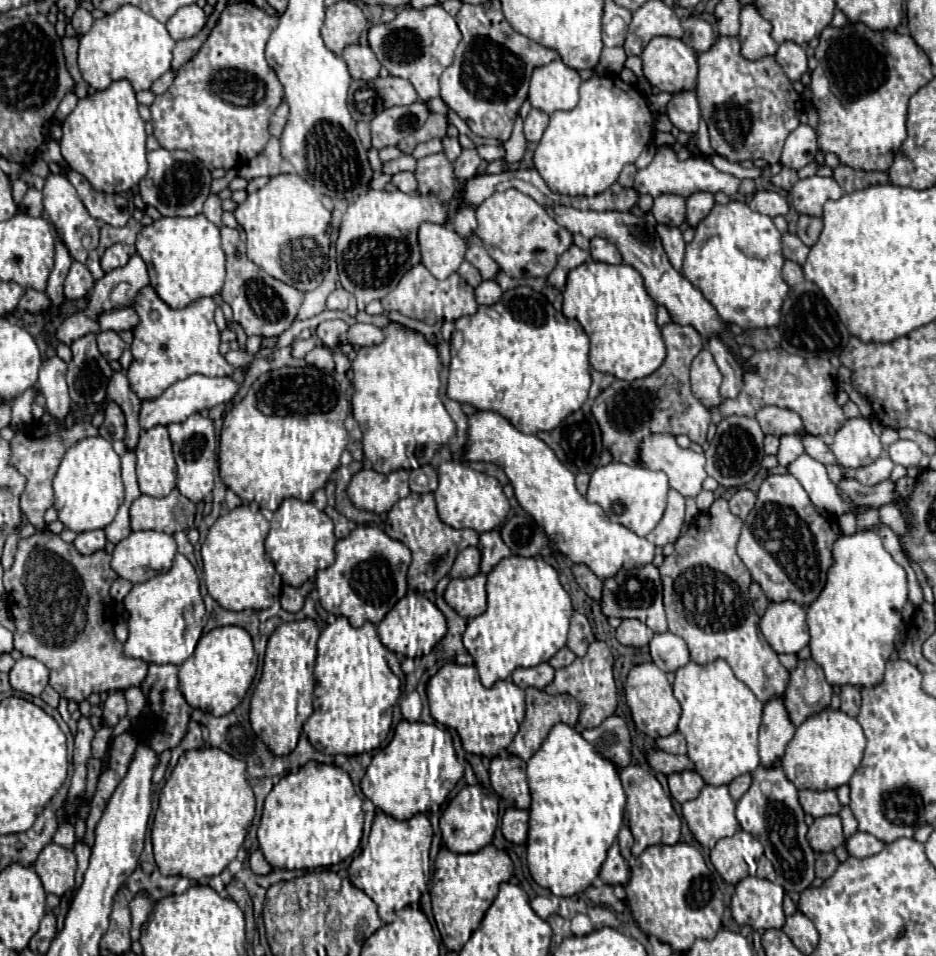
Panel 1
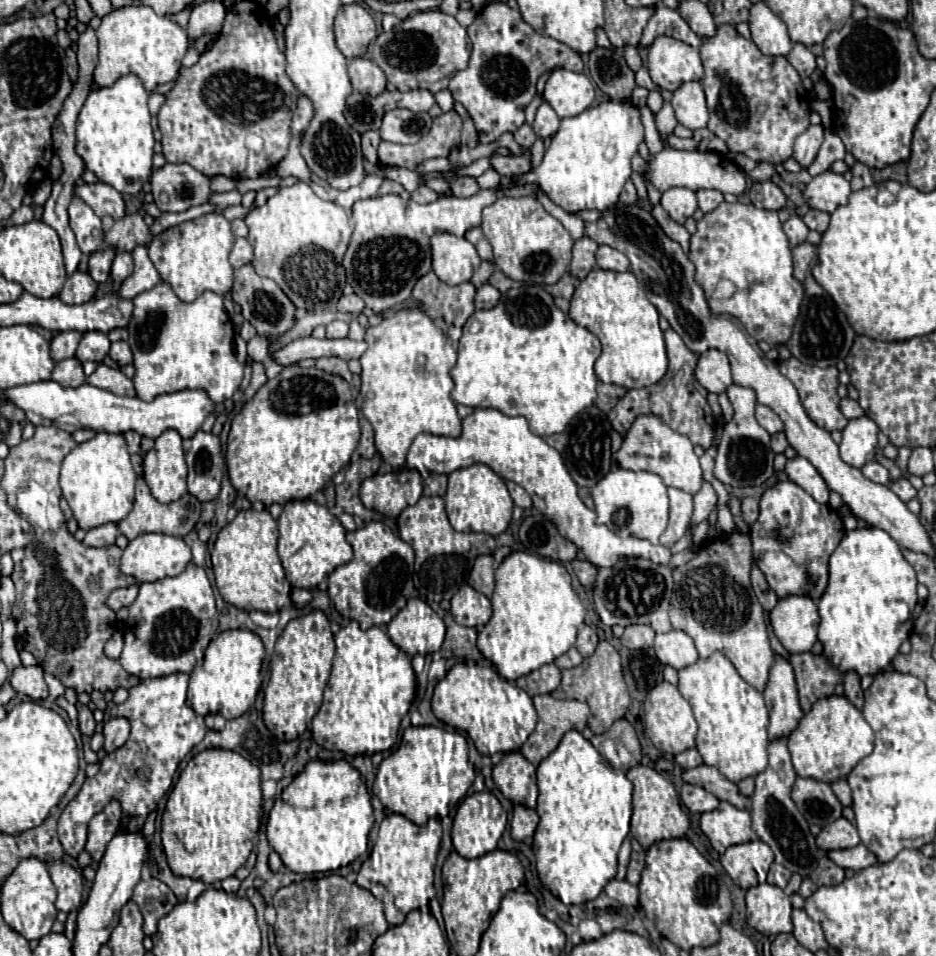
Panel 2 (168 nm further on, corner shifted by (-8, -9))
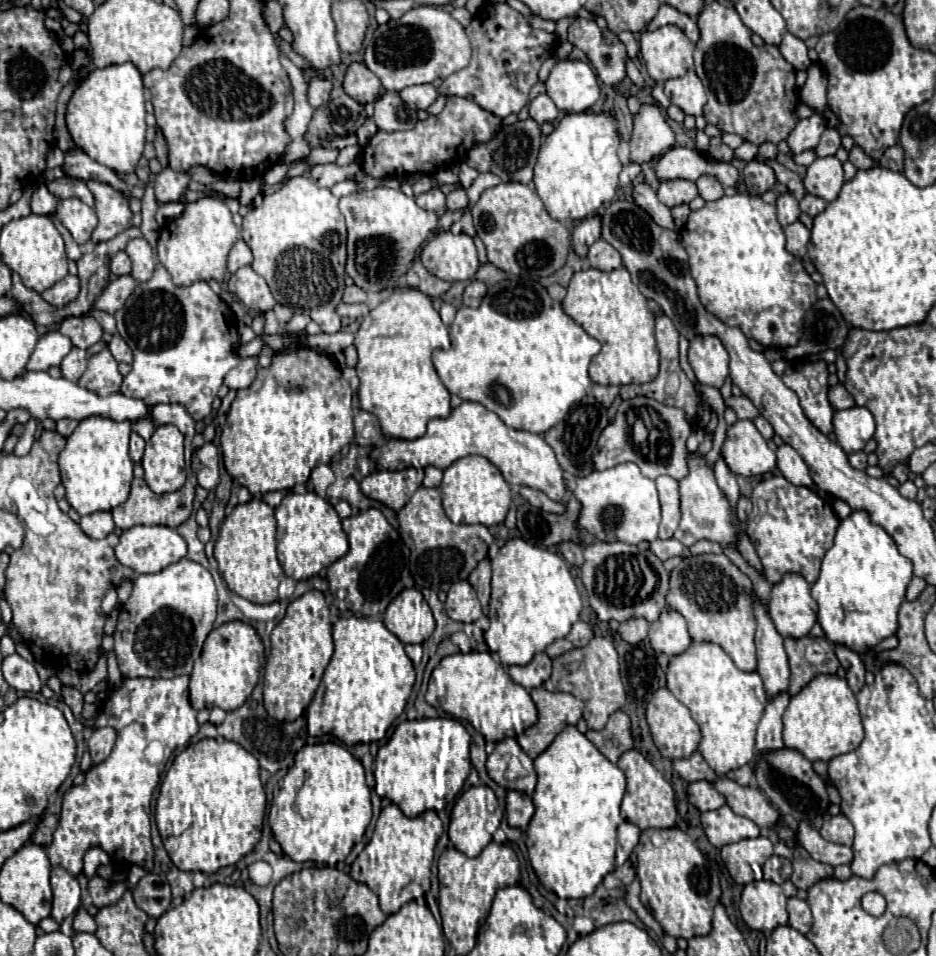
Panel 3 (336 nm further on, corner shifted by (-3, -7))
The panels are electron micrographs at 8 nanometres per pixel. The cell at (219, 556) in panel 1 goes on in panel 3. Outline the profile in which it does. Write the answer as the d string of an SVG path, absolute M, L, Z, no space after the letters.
M260 498L238 504L230 516L224 518L214 546L218 572L228 590L254 602L270 604L278 600L278 584L286 578L276 558L276 518L274 510Z

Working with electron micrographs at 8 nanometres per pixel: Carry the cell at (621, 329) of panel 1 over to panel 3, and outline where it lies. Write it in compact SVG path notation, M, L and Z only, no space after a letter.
M588 268L576 272L562 300L562 308L602 344L602 350L590 362L592 382L622 386L652 382L656 378L658 348L654 338L654 314L648 310L648 300L638 286L632 284L626 268L616 268L612 272Z

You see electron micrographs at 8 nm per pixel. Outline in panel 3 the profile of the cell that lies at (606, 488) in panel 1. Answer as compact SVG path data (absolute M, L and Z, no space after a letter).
M624 462L608 470L594 470L592 474L576 480L576 498L582 502L582 516L580 526L588 530L592 536L604 542L626 542L626 544L640 544L640 542L652 542L658 538L658 526L660 526L660 502L658 502L658 490L654 480L646 478L640 468L634 462Z

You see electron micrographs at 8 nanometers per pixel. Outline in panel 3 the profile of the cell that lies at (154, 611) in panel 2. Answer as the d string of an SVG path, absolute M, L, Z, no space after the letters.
M182 558L176 564L156 572L156 574L140 574L134 584L130 598L122 606L118 616L118 626L114 632L114 654L124 678L174 678L180 674L190 674L194 660L200 656L202 644L210 630L214 628L216 620L216 586L210 572L188 560Z

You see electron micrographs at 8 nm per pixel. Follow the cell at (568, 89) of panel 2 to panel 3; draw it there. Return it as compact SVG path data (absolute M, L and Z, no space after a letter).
M564 60L552 68L546 94L562 112L584 112L600 96L598 78L588 62Z

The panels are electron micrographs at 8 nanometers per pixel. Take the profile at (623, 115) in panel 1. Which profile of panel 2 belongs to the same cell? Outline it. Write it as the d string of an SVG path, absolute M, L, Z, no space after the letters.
M601 102L573 118L563 118L545 150L543 162L517 182L501 182L497 188L507 190L519 184L537 184L567 212L611 210L619 200L623 184L631 176L631 156L637 152L639 142L643 142L639 112L625 102Z

